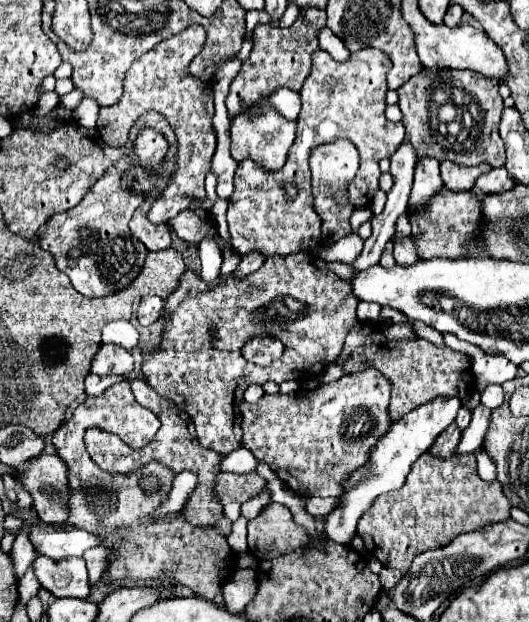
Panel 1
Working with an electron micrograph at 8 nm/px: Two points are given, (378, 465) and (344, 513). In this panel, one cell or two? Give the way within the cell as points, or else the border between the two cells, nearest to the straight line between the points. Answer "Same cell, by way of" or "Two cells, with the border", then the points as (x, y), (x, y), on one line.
Same cell, by way of (384, 479)

